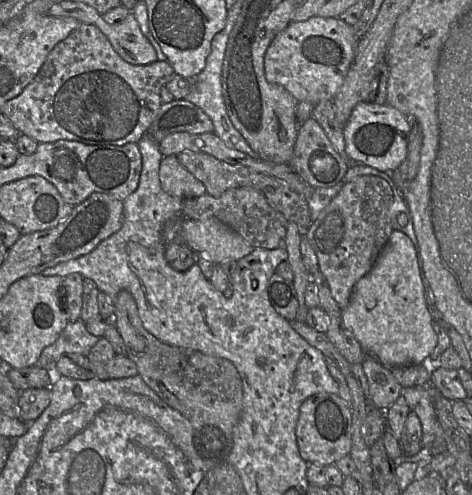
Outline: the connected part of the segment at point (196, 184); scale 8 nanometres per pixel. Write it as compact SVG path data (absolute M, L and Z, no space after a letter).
M175 155L162 158L159 177L163 190L180 199L196 198L207 193L204 184L181 165Z

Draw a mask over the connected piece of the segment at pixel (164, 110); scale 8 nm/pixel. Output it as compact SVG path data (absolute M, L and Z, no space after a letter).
M175 99L162 105L147 134L157 143L176 132L213 133L208 115L187 99Z

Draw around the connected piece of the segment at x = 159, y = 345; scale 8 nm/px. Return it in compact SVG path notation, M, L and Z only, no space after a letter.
M127 290L118 292L114 300L113 322L124 341L127 356L135 362L138 375L169 406L180 411L193 427L193 449L200 459L222 461L232 446L233 431L243 408L243 385L240 374L234 364L199 351L171 346L160 341L147 331L138 313L137 304Z

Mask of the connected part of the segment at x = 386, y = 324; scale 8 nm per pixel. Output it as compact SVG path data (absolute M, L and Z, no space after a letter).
M395 230L392 232L371 270L356 283L349 304L341 311L341 315L344 326L353 333L367 357L377 359L386 368L429 363L438 337L427 308L415 249L406 234Z

